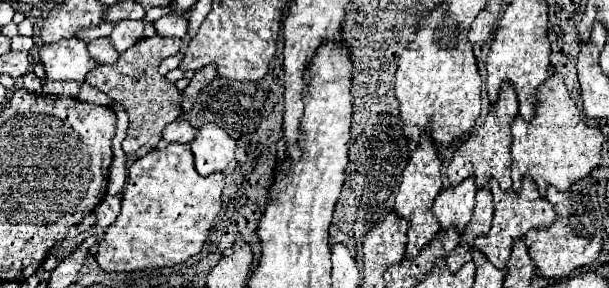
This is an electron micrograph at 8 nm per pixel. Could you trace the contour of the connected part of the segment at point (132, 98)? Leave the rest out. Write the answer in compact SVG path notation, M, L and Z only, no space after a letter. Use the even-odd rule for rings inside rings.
M153 35L151 39L139 39L133 47L119 55L115 65L97 65L89 71L87 83L107 93L111 99L119 99L129 115L127 137L123 139L123 151L127 155L137 153L141 147L155 147L161 141L163 129L181 117L181 91L163 75L159 75L157 67L163 59L179 53L181 39L177 37L161 37Z

